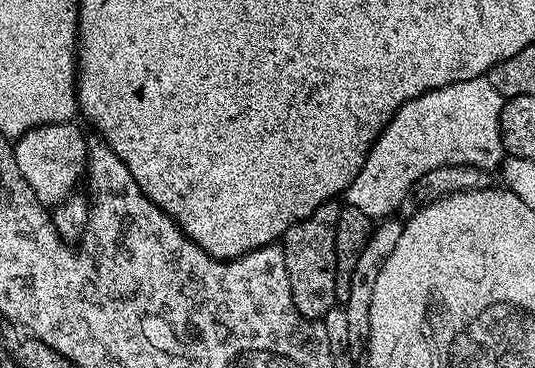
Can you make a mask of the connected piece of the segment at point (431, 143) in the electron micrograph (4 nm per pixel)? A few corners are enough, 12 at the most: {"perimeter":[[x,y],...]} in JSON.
{"perimeter":[[487,78],[401,105],[345,192],[394,216],[438,167],[498,168],[505,100]]}

